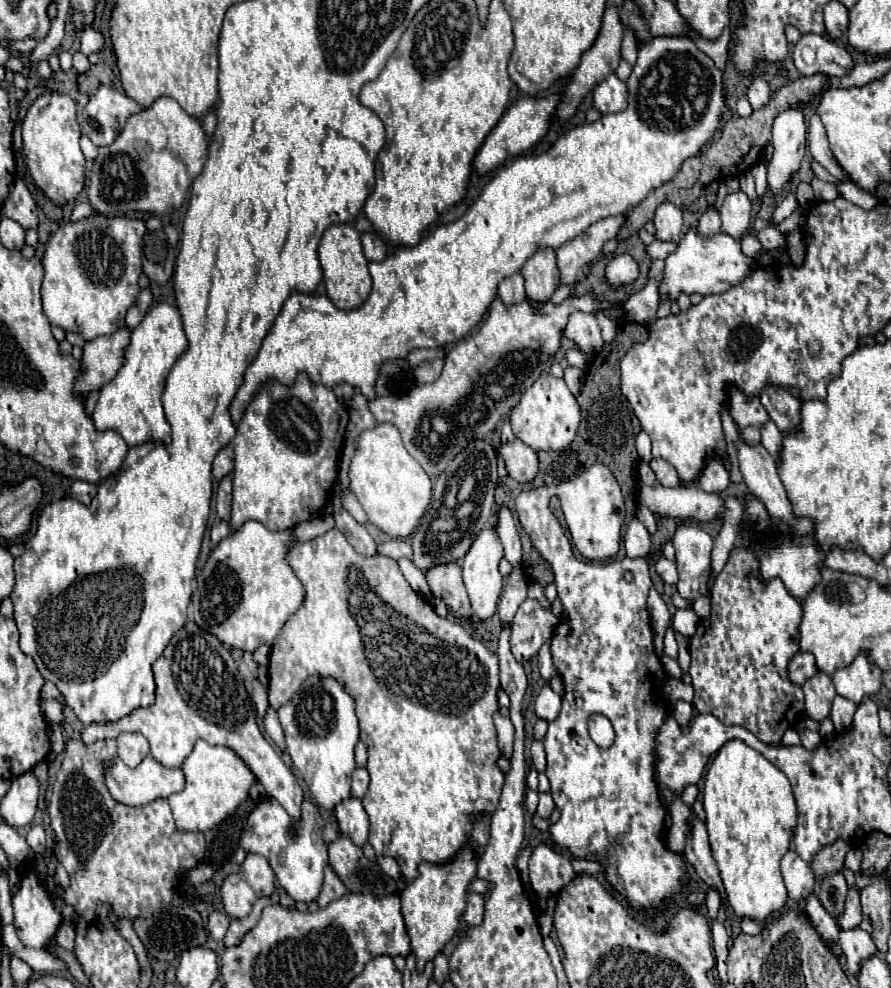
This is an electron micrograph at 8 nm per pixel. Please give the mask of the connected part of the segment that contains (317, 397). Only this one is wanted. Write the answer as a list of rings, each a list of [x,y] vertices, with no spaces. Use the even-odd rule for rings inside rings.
[[[298,373],[292,385],[282,385],[276,379],[268,379],[256,397],[244,409],[238,423],[234,445],[234,473],[232,473],[232,515],[230,525],[240,529],[242,523],[254,519],[266,525],[270,531],[286,531],[300,521],[314,519],[322,513],[322,507],[332,497],[332,485],[336,481],[338,453],[346,435],[348,411],[338,403],[332,389],[312,383],[306,373]]]

